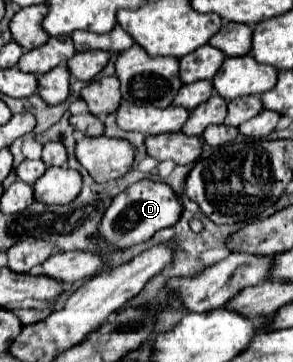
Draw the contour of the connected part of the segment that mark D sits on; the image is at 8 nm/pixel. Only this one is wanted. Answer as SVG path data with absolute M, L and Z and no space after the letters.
M141 179L137 183L133 183L131 187L127 187L125 191L121 191L113 203L109 205L109 209L103 215L101 227L99 227L99 235L103 239L103 247L101 251L105 251L109 247L109 251L113 249L127 249L135 243L147 241L155 231L161 231L169 225L175 225L179 221L183 213L183 205L179 195L161 181L151 181L151 179Z

